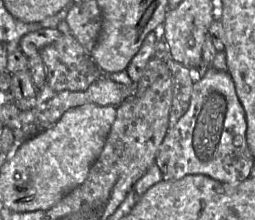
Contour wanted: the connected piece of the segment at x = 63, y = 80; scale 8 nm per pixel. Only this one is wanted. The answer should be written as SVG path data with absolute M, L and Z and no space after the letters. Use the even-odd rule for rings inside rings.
M62 34L40 52L46 84L54 91L85 91L102 74L95 62L70 34Z

